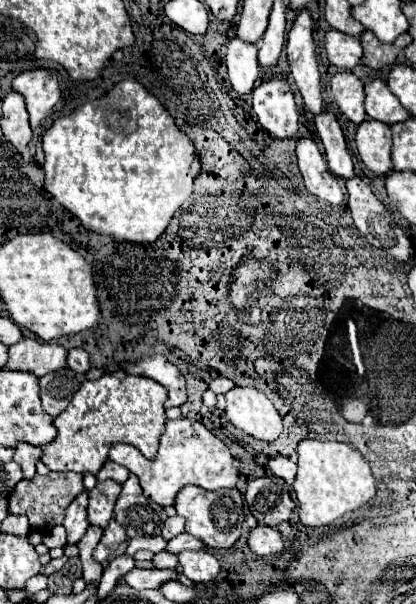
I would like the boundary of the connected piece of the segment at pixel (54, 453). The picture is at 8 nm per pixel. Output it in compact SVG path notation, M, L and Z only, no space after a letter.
M124 370L108 372L92 382L86 380L80 384L68 408L54 418L58 434L50 444L40 446L40 460L50 470L96 474L114 442L128 442L152 460L158 450L158 436L164 432L166 414L162 404L166 398L168 390L164 386L144 376L126 374Z

